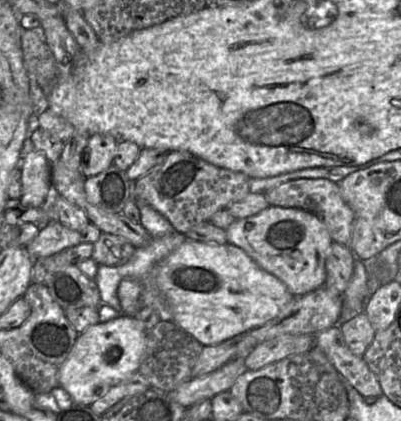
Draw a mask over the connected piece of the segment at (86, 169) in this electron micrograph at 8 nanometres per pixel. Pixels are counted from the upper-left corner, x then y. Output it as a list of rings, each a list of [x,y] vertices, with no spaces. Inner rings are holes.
[[[96,134],[89,138],[83,153],[81,173],[90,178],[113,165],[118,142],[111,136]]]

